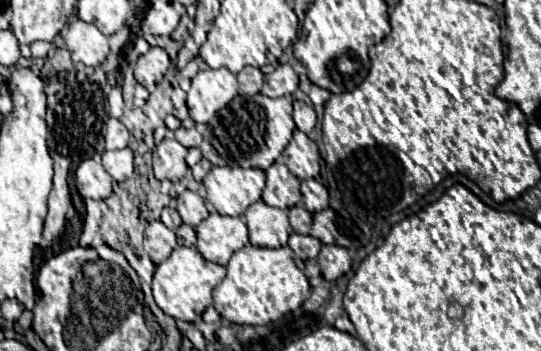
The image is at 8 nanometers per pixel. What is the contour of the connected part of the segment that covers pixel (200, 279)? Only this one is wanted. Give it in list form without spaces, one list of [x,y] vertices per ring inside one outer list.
[[[178,246],[170,254],[168,260],[164,260],[156,266],[154,280],[152,280],[154,300],[164,314],[168,314],[176,320],[194,322],[212,304],[212,290],[214,290],[214,286],[218,286],[224,280],[224,276],[226,276],[224,266],[204,260],[196,248]]]

